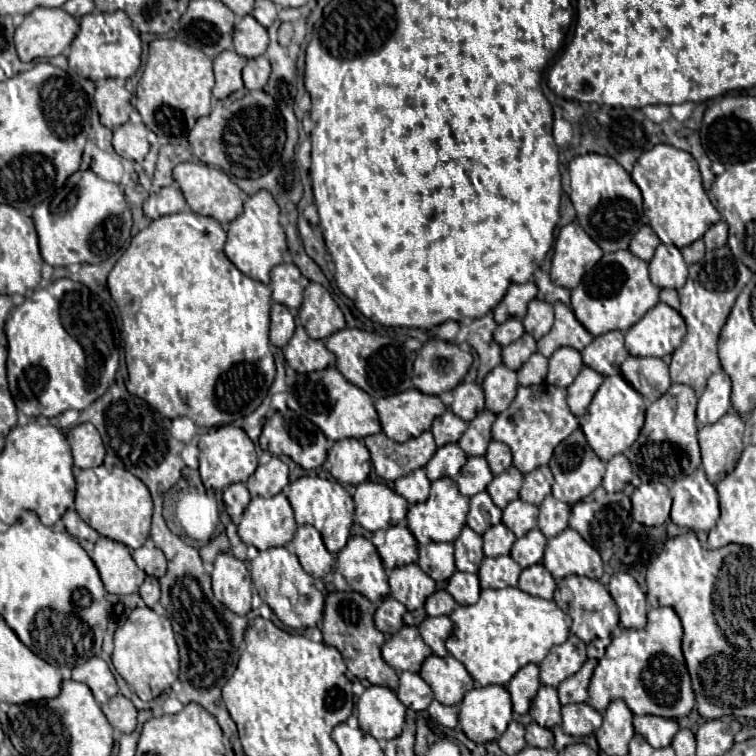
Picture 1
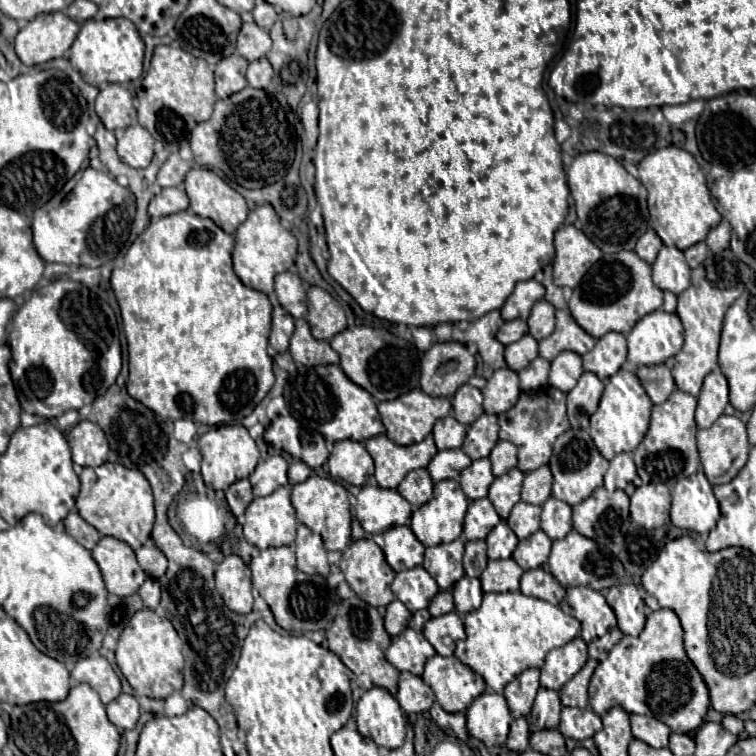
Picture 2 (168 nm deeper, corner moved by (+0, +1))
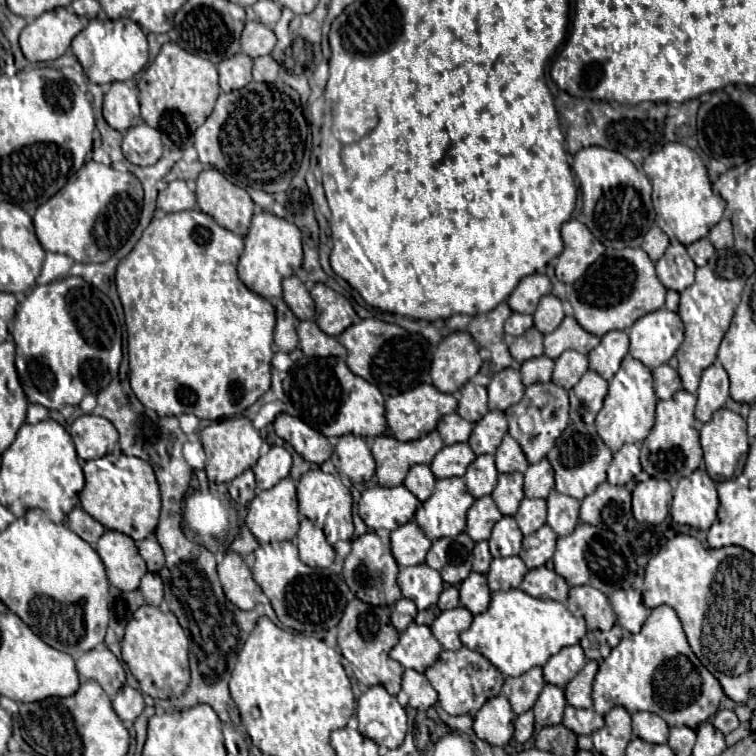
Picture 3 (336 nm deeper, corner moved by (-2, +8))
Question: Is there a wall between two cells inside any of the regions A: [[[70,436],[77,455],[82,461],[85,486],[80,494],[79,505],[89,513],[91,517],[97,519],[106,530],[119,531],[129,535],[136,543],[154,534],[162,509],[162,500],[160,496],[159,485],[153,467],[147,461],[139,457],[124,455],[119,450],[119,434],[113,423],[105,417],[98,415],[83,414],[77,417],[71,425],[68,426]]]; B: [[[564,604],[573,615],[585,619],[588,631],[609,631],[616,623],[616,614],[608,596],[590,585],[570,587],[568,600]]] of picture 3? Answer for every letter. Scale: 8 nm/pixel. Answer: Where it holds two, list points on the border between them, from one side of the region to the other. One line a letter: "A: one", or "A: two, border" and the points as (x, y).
A: two, border (117, 447), (115, 450), (98, 458), (82, 462)
B: one

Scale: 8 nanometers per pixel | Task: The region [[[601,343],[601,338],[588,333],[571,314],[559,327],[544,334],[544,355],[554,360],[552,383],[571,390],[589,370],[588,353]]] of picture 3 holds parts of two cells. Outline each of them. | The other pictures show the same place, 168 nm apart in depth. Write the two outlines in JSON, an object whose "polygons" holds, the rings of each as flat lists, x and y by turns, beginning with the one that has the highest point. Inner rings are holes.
{"polygons":[[[571,314,563,318,559,327,544,334,544,355,549,359,558,359,561,353,573,350,588,356,601,343,601,338,588,333]],[[573,350,565,351,558,359,554,359,552,383,562,389,571,390,588,370,588,356]]]}

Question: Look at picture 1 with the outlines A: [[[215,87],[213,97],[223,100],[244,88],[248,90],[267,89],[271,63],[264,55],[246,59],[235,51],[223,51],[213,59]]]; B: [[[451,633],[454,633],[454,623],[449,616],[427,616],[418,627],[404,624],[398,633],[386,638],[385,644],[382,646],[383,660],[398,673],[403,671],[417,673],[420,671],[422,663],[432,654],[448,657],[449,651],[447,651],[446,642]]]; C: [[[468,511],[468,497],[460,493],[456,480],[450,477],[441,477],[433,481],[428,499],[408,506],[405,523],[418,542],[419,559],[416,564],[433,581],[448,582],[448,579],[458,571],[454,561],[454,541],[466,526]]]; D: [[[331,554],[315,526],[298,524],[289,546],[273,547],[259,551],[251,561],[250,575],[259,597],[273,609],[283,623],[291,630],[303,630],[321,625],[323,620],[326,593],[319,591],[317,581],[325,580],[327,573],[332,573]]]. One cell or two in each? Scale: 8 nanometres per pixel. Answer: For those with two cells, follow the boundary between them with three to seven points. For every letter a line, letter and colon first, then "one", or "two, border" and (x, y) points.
A: two, border (248, 60), (241, 71), (244, 87)
B: two, border (418, 627), (420, 637), (433, 653)
C: two, border (453, 542), (434, 541), (418, 546)
D: two, border (289, 546), (297, 557), (300, 566), (316, 581)

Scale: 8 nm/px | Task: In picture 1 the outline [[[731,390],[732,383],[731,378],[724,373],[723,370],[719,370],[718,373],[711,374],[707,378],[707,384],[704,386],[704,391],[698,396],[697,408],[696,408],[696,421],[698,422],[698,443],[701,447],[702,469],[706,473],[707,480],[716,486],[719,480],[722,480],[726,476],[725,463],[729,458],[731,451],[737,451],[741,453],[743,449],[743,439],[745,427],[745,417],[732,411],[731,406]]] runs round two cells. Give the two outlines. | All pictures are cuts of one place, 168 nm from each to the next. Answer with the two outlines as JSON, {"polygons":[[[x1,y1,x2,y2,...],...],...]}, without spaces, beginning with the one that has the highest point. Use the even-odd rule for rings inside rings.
{"polygons":[[[723,370,707,378,704,391,698,396,696,408,696,421,699,427,715,423,727,412,732,411,731,390,731,378]],[[730,411,719,421,698,428,698,443,701,447,702,469,707,480,716,486,726,476,725,463,731,451,741,453,745,417]]]}

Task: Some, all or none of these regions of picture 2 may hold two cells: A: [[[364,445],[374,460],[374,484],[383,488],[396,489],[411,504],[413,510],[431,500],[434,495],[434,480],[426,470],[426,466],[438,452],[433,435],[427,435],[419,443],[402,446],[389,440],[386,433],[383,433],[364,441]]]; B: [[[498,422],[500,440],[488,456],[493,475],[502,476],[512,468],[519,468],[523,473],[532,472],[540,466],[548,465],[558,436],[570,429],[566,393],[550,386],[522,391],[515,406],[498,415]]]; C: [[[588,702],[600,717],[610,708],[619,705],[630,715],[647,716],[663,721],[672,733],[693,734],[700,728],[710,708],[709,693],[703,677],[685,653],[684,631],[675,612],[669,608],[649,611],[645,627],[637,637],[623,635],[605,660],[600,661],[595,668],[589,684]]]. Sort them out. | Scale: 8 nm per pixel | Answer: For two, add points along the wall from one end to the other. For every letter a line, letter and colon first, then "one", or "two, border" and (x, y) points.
A: two, border (425, 468), (418, 467), (412, 469), (399, 482), (396, 488)
B: two, border (500, 439), (510, 441), (516, 448), (516, 467)
C: one

